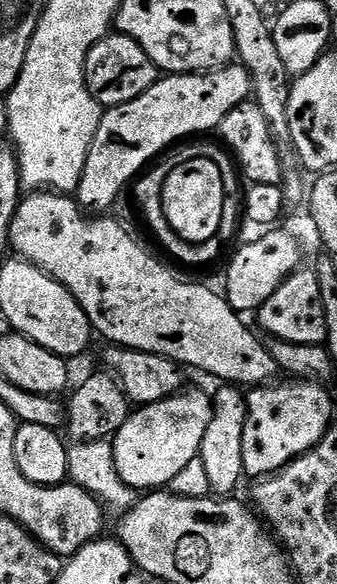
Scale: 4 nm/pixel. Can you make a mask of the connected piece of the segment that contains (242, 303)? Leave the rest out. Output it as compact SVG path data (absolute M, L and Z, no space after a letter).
M271 229L260 234L263 235L260 239L245 244L232 257L231 264L227 267L225 298L236 313L258 312L259 308L265 305L265 301L273 297L273 293L283 284L284 279L300 270L298 241L279 230Z

